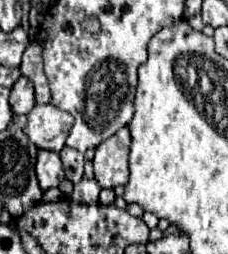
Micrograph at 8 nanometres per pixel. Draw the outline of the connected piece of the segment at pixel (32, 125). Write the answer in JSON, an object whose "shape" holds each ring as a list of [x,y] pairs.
{"shape":[[[35,105],[27,115],[23,131],[39,149],[61,151],[71,127],[71,113],[65,113],[53,105]]]}

